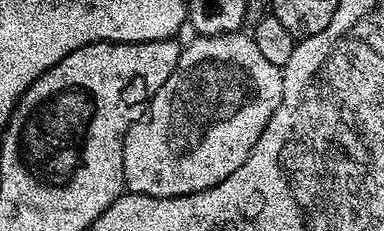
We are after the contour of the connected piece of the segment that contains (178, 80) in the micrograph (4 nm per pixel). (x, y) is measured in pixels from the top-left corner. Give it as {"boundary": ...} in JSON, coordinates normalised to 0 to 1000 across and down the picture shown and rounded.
{"boundary":[[[643,143],[544,147],[510,156],[503,169],[492,199],[482,195],[471,212],[464,277],[453,294],[453,312],[443,312],[443,346],[432,346],[432,364],[422,364],[422,381],[411,381],[406,411],[388,433],[380,485],[333,558],[323,593],[323,654],[318,658],[323,801],[346,840],[401,848],[404,857],[451,857],[453,848],[526,831],[536,814],[557,814],[557,797],[578,797],[578,779],[589,779],[589,762],[599,762],[599,745],[620,745],[620,727],[630,727],[641,675],[651,675],[661,623],[672,623],[703,502],[714,502],[714,485],[734,433],[740,325],[732,290],[703,277],[703,260],[688,255],[682,225],[672,225],[672,190],[661,190],[661,173]]]}

